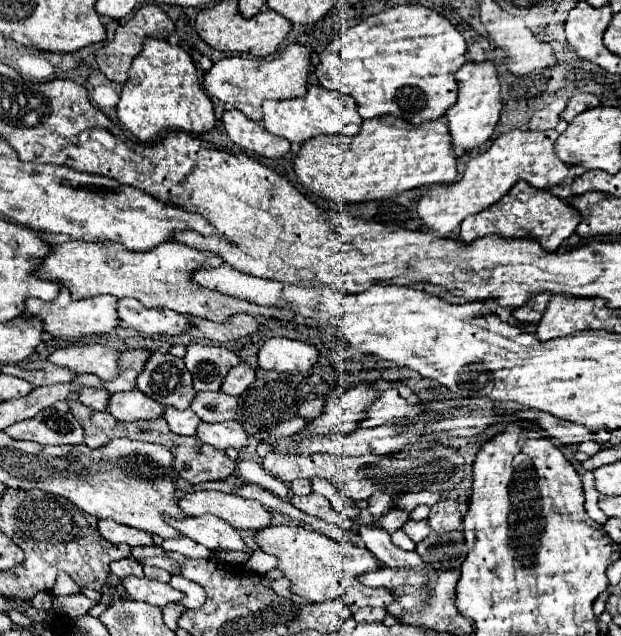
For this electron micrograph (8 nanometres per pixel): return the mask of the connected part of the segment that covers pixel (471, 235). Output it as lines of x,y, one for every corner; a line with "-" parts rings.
517,182
501,202
485,208
481,214
473,214
461,222
461,240
465,244
483,238
483,236
501,236
501,238
533,238
543,244
547,252
555,252
563,240
567,240
579,222
579,214
567,206
563,200
553,196
547,190
537,190
527,182

